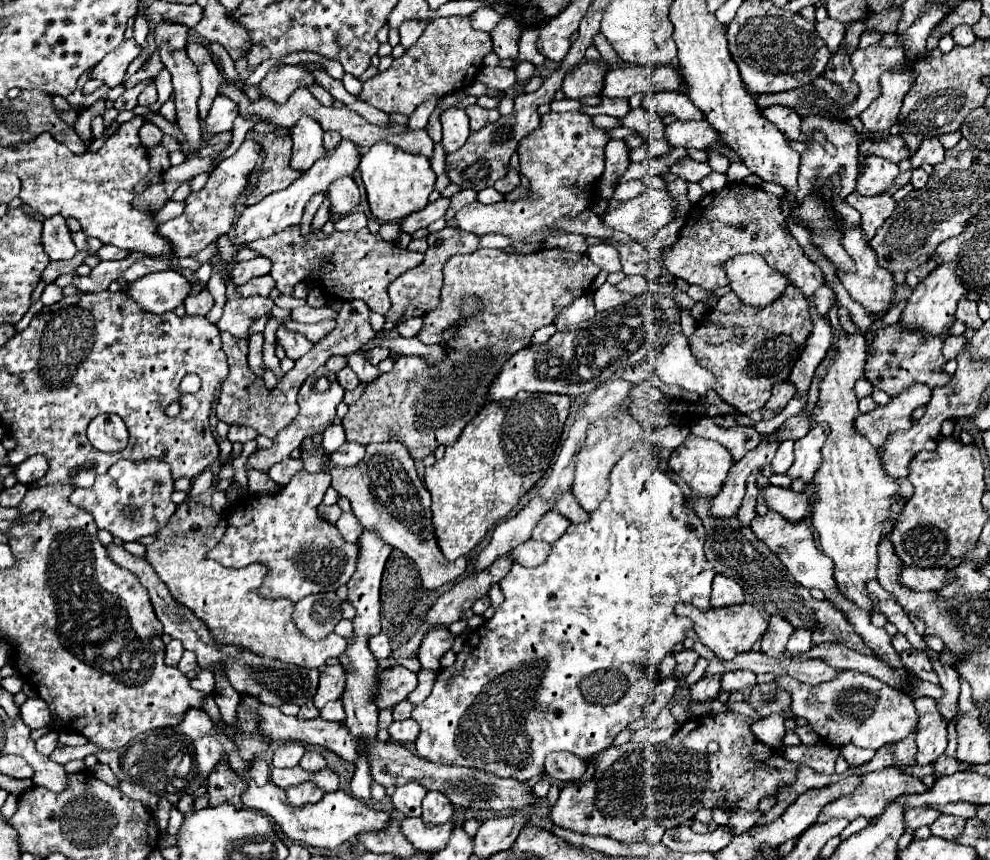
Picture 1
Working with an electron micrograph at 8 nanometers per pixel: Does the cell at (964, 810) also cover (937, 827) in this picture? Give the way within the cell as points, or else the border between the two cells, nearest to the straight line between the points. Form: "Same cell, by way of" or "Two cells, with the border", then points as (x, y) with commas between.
Two cells, with the border (940, 813), (963, 818), (963, 820), (966, 821)

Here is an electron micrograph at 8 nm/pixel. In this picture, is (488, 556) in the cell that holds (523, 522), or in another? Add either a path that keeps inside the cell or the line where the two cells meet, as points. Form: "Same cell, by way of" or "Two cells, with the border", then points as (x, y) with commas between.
Same cell, by way of (503, 538)

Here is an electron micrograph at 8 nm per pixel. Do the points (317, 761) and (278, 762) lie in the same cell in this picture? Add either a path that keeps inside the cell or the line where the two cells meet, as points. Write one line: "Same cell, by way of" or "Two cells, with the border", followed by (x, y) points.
Two cells, with the border (299, 765), (299, 762), (301, 761), (301, 758), (303, 758), (303, 756), (305, 755), (307, 749)

